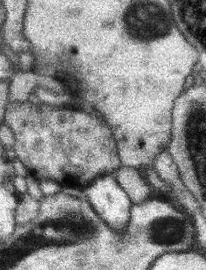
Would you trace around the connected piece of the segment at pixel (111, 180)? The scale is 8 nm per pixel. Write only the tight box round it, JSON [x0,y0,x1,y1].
[82,173,133,230]

